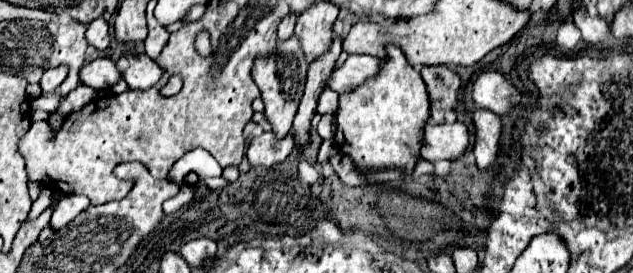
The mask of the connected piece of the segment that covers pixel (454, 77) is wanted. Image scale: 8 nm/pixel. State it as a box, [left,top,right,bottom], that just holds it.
[420,65,462,123]

